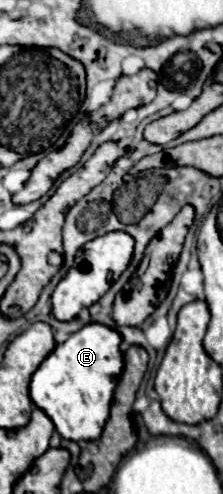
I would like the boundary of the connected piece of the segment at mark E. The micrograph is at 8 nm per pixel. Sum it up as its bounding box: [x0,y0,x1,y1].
[30,323,124,441]

